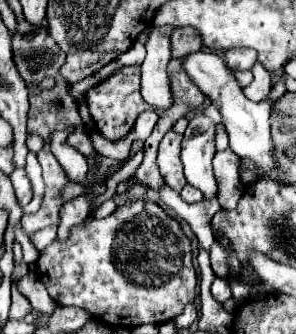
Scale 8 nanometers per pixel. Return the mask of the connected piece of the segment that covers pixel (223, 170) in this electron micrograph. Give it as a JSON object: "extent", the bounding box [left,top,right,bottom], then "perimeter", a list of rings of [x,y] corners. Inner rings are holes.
{"extent":[214,148,242,208],"perimeter":[[[230,148],[224,152],[216,152],[214,156],[214,174],[218,180],[218,202],[222,208],[236,208],[242,190],[238,180],[238,164],[240,156],[236,156]]]}

